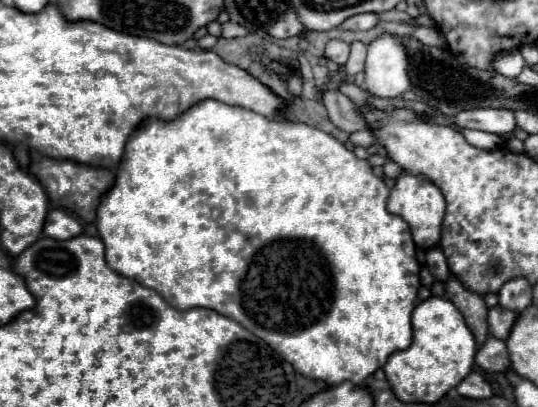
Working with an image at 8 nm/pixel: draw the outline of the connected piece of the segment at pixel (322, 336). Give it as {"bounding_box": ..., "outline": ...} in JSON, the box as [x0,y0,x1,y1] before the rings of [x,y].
{"bounding_box":[95,100,421,386],"outline":[[[201,100],[173,120],[149,116],[131,132],[125,144],[125,154],[117,166],[117,180],[113,188],[101,196],[95,226],[105,244],[107,264],[121,276],[129,276],[141,286],[159,292],[171,306],[177,306],[179,310],[197,306],[211,308],[227,318],[237,320],[241,326],[265,340],[283,360],[287,360],[307,378],[323,380],[329,386],[337,386],[345,380],[361,384],[369,374],[381,368],[393,352],[409,348],[413,340],[411,312],[421,286],[411,230],[405,220],[387,212],[387,198],[389,188],[373,174],[369,162],[359,160],[331,134],[303,122],[275,120],[249,108],[229,106],[217,100]]]}

